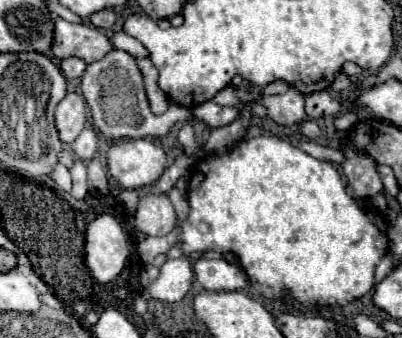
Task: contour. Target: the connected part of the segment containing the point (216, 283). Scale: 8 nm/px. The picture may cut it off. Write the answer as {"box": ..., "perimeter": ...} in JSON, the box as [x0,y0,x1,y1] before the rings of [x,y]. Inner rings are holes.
{"box":[194,258,248,290],"perimeter":[[[200,258],[194,264],[194,276],[206,290],[242,290],[248,286],[244,270],[226,260]]]}

